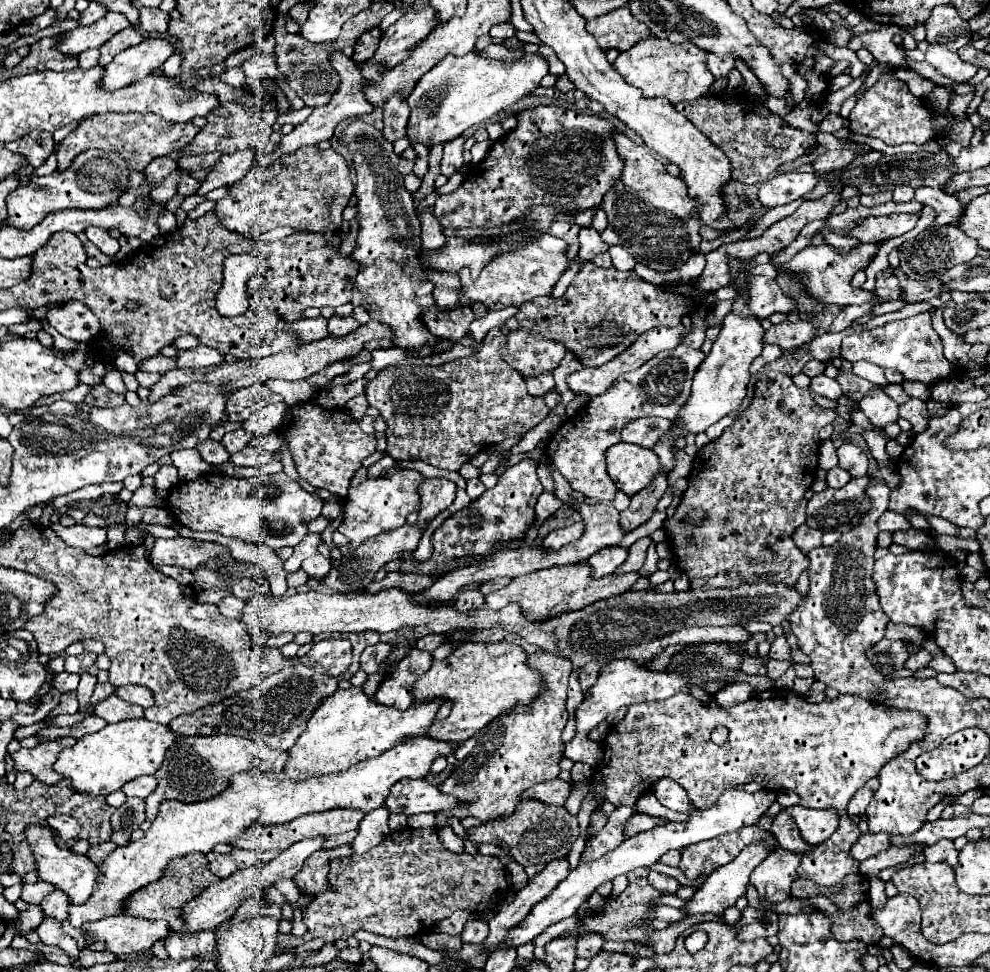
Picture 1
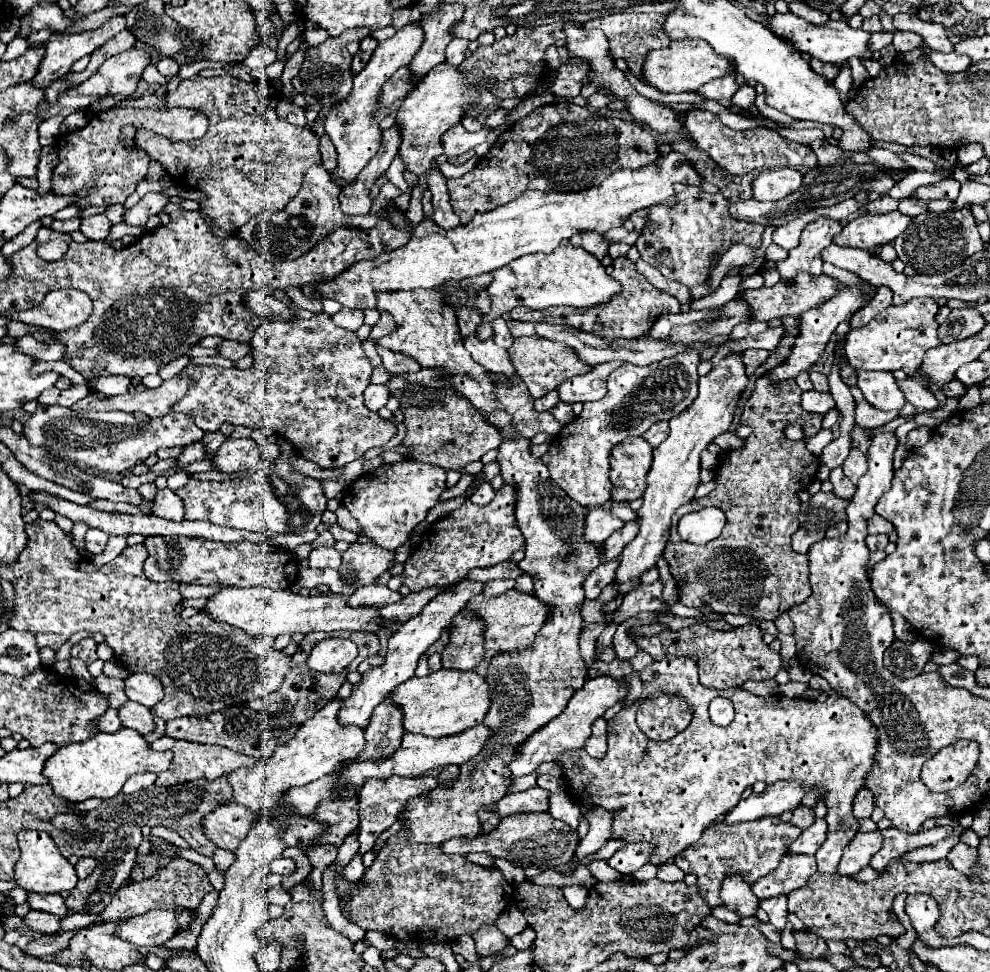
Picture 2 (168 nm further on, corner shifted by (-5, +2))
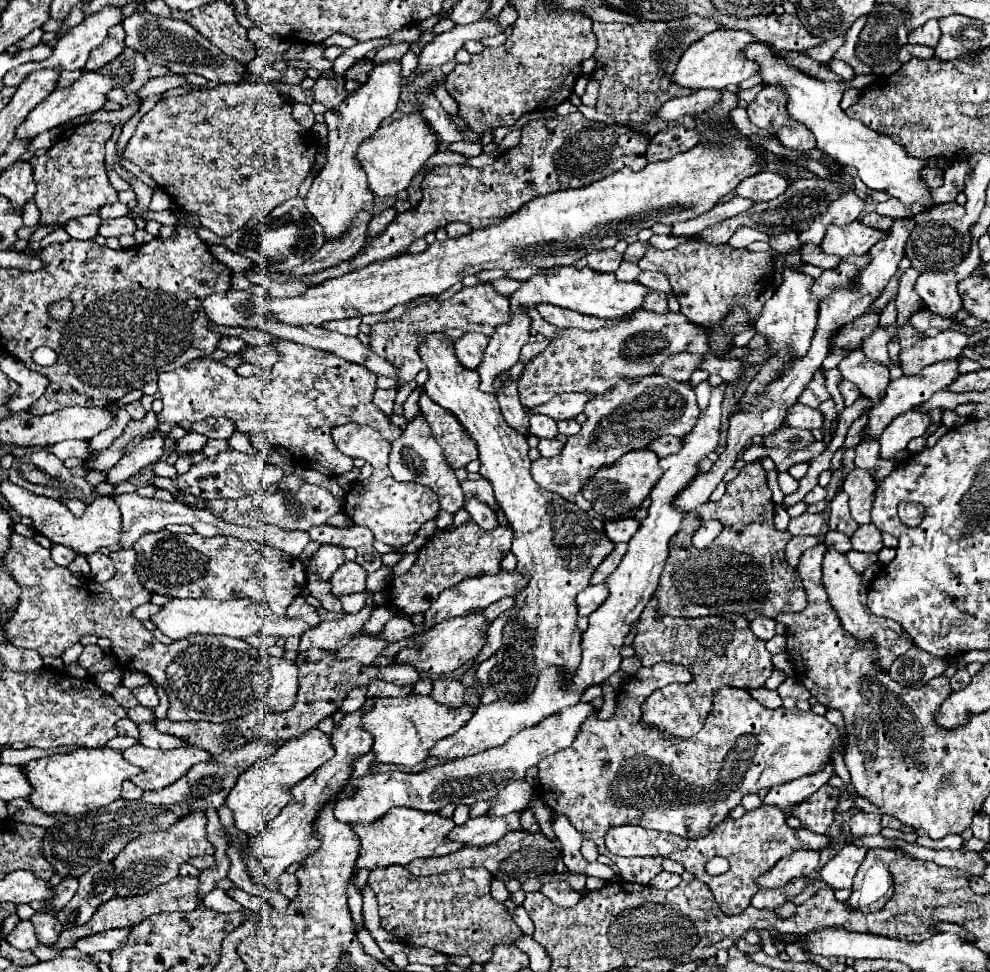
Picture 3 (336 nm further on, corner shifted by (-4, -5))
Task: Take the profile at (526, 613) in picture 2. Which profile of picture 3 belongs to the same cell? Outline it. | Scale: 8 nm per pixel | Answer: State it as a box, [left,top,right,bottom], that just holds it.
[396,609,488,675]

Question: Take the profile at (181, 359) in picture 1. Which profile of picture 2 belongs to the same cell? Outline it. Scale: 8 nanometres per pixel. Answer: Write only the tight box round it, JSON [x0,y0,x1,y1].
[219,340,253,360]

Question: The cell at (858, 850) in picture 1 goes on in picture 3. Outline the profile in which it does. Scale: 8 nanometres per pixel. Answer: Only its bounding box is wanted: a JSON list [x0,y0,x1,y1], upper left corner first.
[820,843,866,889]

